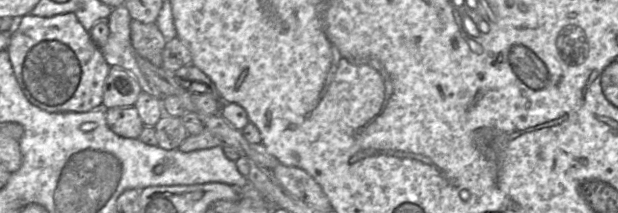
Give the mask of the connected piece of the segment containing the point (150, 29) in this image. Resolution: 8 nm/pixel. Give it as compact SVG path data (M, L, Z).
M131 20L131 41L136 53L156 67L163 65L163 50L166 39L155 23Z

